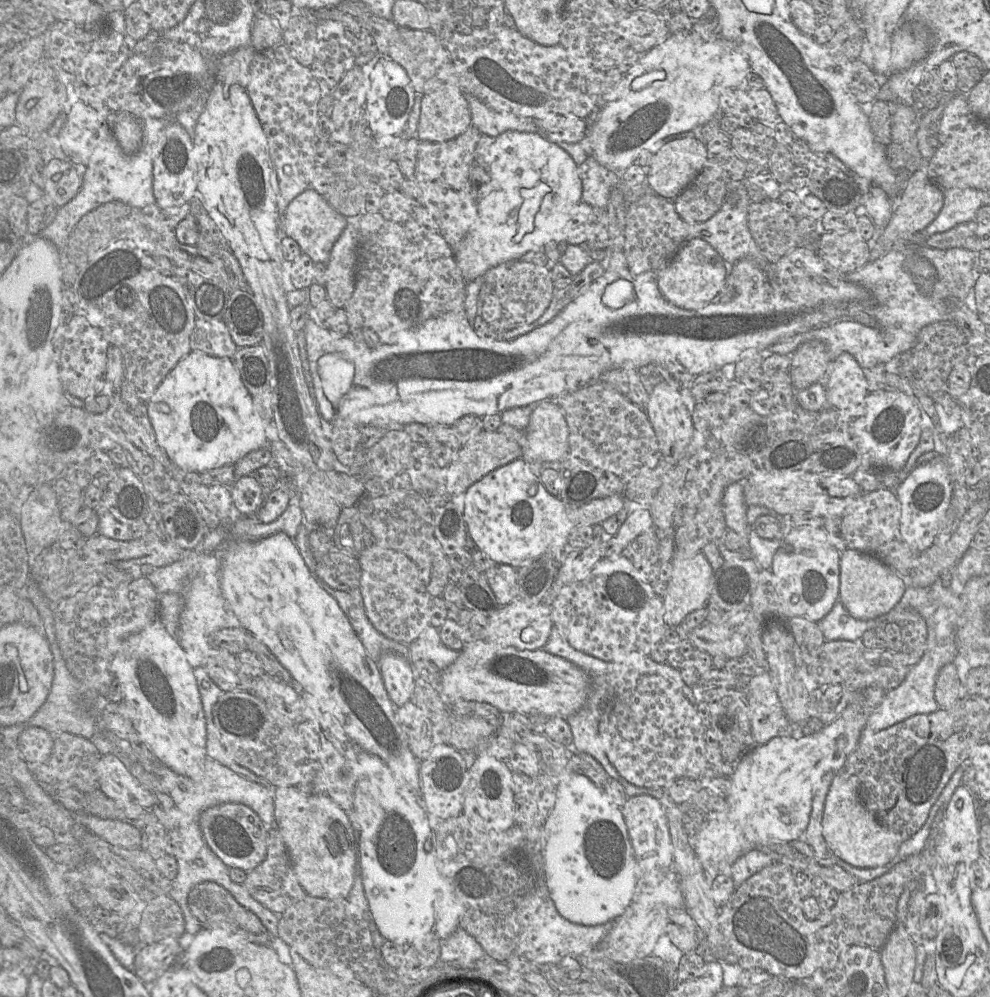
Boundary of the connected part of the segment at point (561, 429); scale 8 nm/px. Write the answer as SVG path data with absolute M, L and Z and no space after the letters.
M555 400L537 403L531 413L530 421L524 430L526 448L523 459L530 462L559 464L570 452L569 429L561 406Z

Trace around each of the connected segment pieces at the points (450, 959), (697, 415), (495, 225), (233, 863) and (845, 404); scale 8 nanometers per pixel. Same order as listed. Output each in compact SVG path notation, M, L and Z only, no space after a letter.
M462 927L442 940L439 960L444 963L456 963L460 966L473 966L473 963L485 956L478 941Z
M714 392L706 396L702 401L696 401L692 411L694 429L702 432L718 431L731 416L734 408L731 405L727 392Z
M506 131L495 137L487 155L487 169L490 173L490 182L482 189L481 197L477 199L478 214L476 220L469 228L467 235L459 244L453 247L456 262L466 282L470 282L483 276L489 269L499 264L508 261L518 261L517 259L527 252L543 249L548 242L554 240L554 235L557 232L562 231L571 218L573 209L582 201L583 186L578 166L565 150L563 150L558 144L551 142L542 132Z
M241 803L219 804L203 811L199 823L208 847L229 868L249 872L265 859L267 826L250 807Z
M844 352L839 355L830 365L830 371L824 380L826 397L830 407L855 419L862 416L866 408L866 399L871 393L868 389L864 369L858 364L855 358Z

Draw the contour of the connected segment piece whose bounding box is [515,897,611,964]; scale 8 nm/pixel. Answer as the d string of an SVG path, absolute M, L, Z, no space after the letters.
M546 898L520 934L515 953L533 964L559 964L566 956L582 956L596 948L606 937L611 923L585 926L571 923L557 911L552 899Z

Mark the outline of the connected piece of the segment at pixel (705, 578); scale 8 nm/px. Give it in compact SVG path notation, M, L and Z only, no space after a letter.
M677 550L672 559L672 575L663 600L663 621L668 628L677 628L691 612L706 606L714 570L701 552L681 555Z

